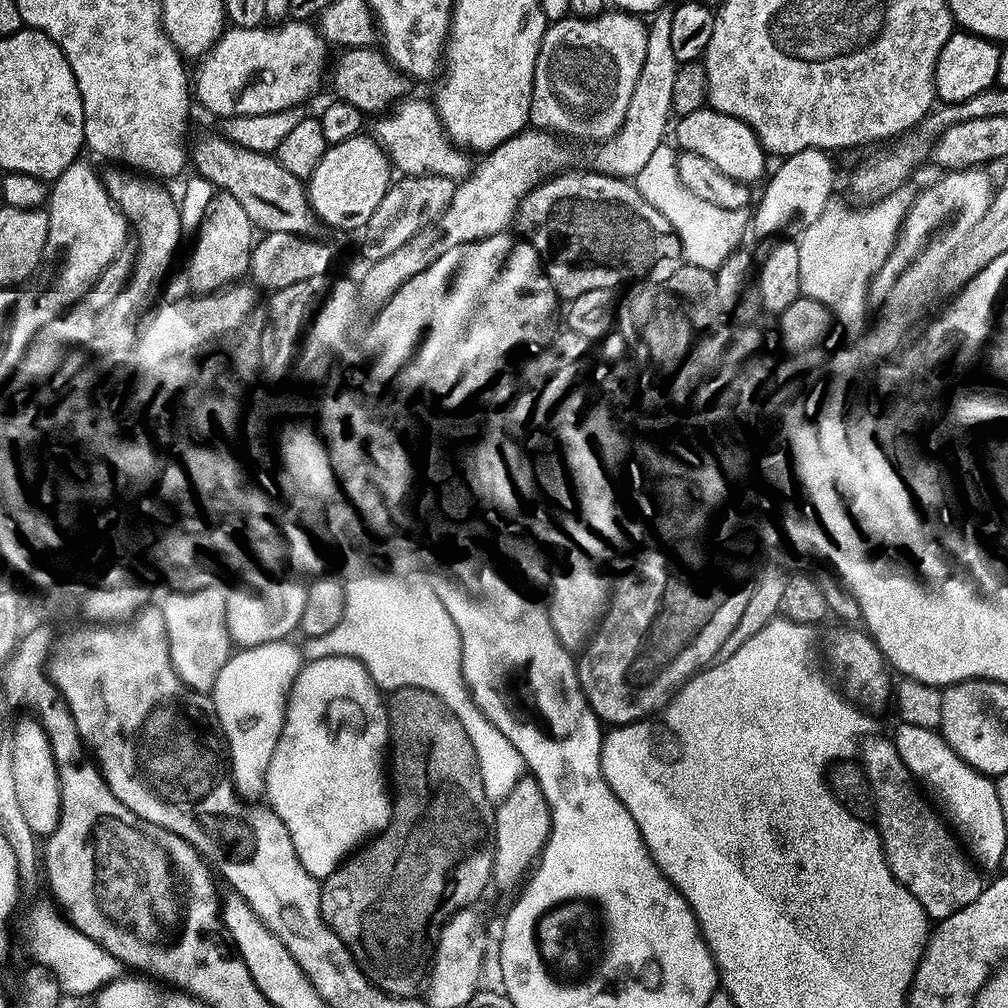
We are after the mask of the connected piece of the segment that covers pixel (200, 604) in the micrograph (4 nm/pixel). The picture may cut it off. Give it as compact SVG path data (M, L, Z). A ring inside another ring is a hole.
M213 582L197 592L169 591L168 597L162 600L166 634L169 636L170 662L179 677L179 683L193 693L211 693L222 666L226 666L228 661L230 639L227 626L224 625L228 591L220 582Z

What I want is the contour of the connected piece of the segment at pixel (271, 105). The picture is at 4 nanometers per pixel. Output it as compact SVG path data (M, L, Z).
M281 23L276 28L266 28L267 26L259 26L257 28L240 28L240 27L229 27L223 31L219 36L219 39L214 45L201 57L199 57L198 63L200 64L196 68L196 76L194 72L194 96L200 104L208 112L213 112L214 115L220 116L219 118L227 118L230 116L257 116L258 114L274 114L275 112L281 112L287 108L295 108L301 102L300 99L311 97L312 94L308 91L308 80L316 79L316 60L320 59L320 50L326 46L324 37L321 36L319 40L316 37L320 33L312 36L312 32L308 32L308 26L306 28L287 28L284 23Z

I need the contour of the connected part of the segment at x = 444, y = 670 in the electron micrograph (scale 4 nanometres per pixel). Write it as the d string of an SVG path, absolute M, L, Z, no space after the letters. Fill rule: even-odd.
M388 540L385 544L380 544L376 548L376 553L369 560L361 562L357 568L352 568L348 572L348 576L343 577L344 582L344 605L342 606L342 619L338 622L338 626L334 626L334 630L330 630L330 634L322 634L321 636L313 636L305 639L302 644L302 652L308 660L317 660L318 658L326 658L327 656L349 656L358 662L362 662L362 666L366 666L366 670L372 675L372 681L377 686L385 686L384 684L392 684L391 686L405 686L408 688L421 688L422 690L430 690L430 694L438 694L438 698L442 698L442 702L446 702L446 706L450 706L450 710L454 710L454 714L458 718L458 722L462 722L462 726L466 726L466 734L470 734L470 742L474 742L474 750L478 754L478 766L482 770L482 786L486 790L488 799L493 802L499 802L506 798L506 794L510 794L510 790L514 790L514 786L519 782L521 776L525 775L526 769L524 759L518 754L518 750L514 750L514 746L510 741L498 731L491 722L486 718L486 714L472 700L472 693L468 691L468 683L464 681L462 674L462 654L460 653L460 639L458 638L458 630L454 626L454 622L450 622L450 614L446 614L446 610L442 606L442 602L438 602L438 598L434 594L434 590L428 585L428 577L425 569L416 565L416 560L412 557L412 548L408 544L403 544L400 540Z

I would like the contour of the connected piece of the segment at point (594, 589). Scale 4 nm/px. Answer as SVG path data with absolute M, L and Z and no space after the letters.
M569 551L562 567L553 575L550 583L552 597L546 603L548 620L561 647L567 650L580 650L587 645L597 627L602 609L610 599L609 585L604 585L603 578L596 573L596 568L591 563L595 564L584 552Z

